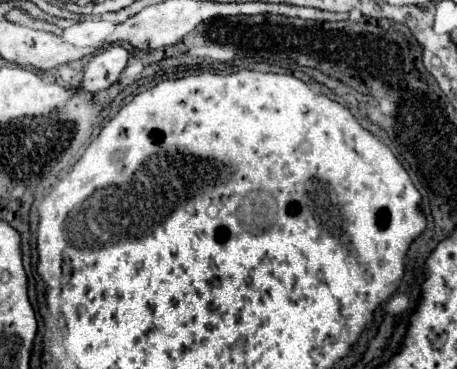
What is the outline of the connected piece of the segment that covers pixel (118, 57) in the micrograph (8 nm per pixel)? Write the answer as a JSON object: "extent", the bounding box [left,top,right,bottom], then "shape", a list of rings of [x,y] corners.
{"extent":[78,46,128,92],"shape":[[[110,46],[104,48],[102,52],[98,52],[96,56],[92,56],[90,64],[86,66],[86,74],[82,78],[82,84],[78,90],[86,90],[86,92],[100,92],[106,90],[110,84],[114,84],[122,70],[126,68],[126,60],[128,60],[128,50],[122,46]]]}

